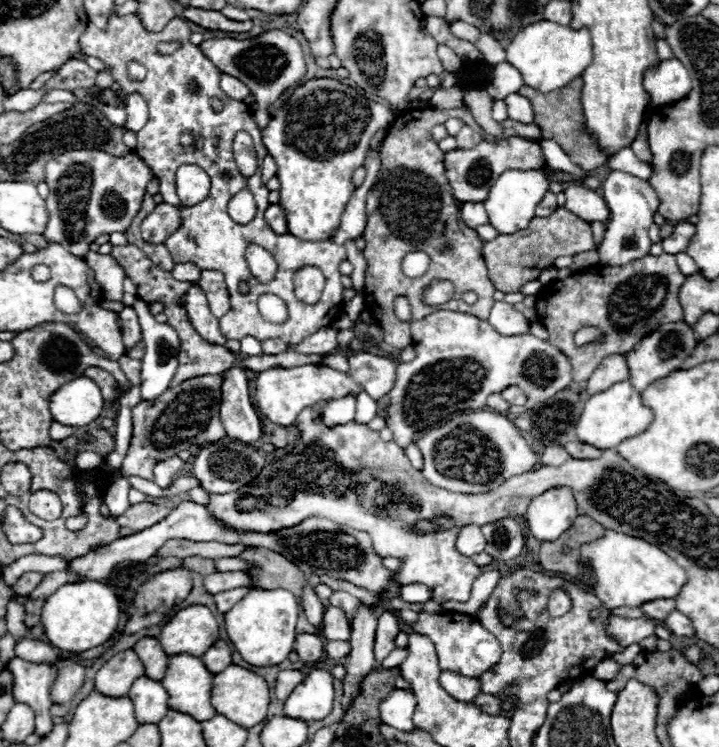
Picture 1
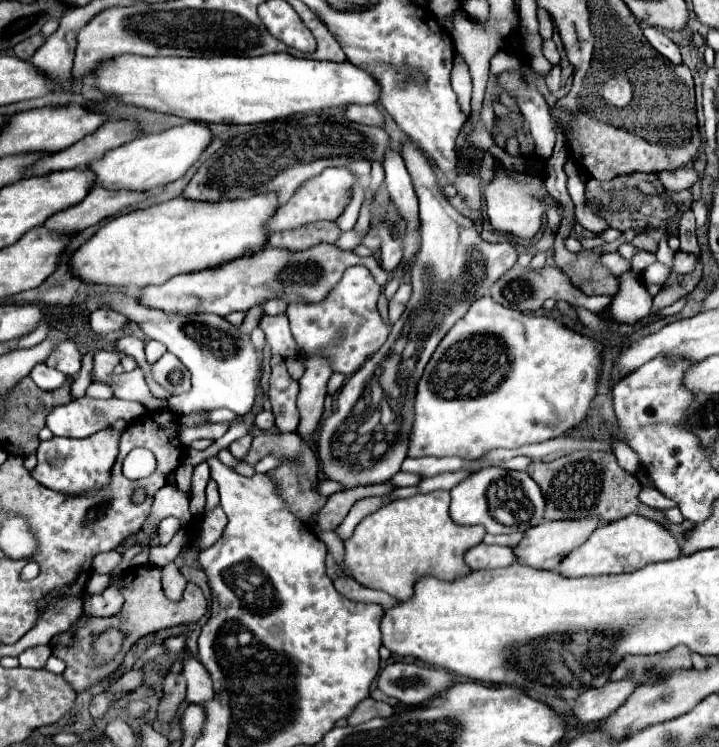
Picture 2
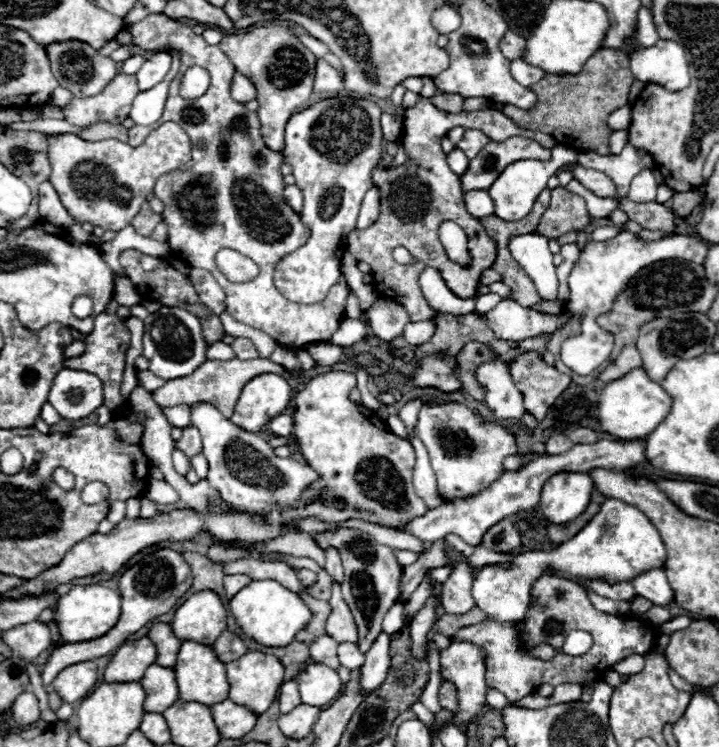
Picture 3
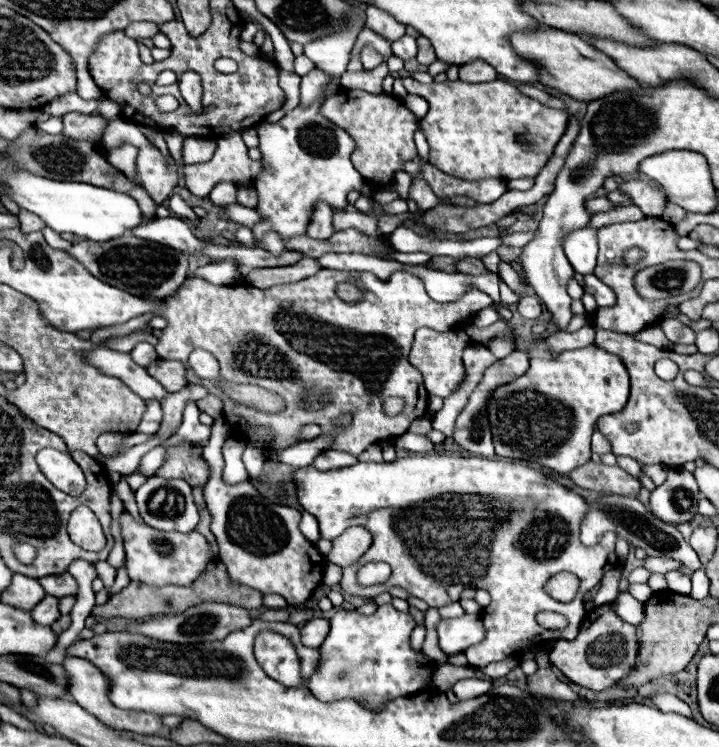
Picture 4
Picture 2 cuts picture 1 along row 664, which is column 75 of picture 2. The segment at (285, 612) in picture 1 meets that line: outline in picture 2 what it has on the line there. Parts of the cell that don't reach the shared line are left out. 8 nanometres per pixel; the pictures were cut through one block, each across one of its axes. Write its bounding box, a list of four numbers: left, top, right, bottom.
[72,194,278,288]

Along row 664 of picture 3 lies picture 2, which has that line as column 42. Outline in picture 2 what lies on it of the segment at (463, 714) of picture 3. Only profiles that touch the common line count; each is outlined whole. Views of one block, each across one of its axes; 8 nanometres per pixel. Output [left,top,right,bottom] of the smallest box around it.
[32,428,120,494]

